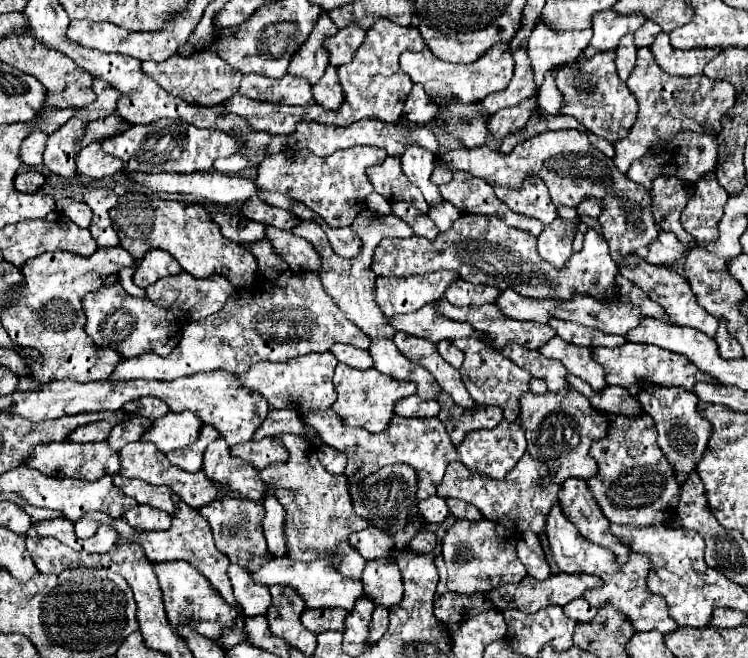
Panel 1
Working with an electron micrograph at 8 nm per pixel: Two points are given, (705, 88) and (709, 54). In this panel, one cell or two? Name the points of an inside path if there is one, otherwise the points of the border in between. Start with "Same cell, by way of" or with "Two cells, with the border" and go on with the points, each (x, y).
Two cells, with the border (650, 48), (656, 58), (656, 63), (668, 75), (693, 77), (694, 75), (703, 74)

